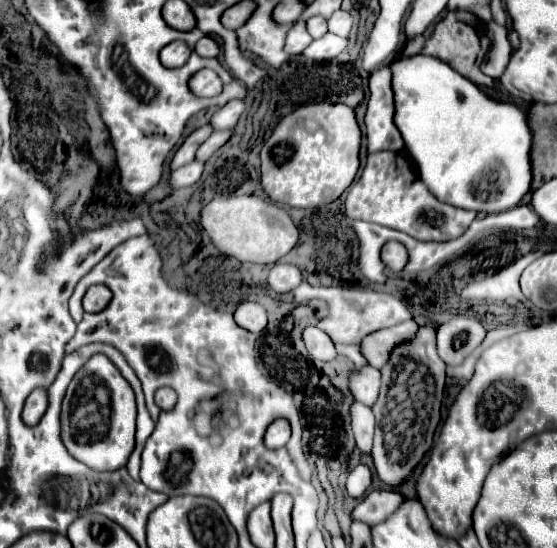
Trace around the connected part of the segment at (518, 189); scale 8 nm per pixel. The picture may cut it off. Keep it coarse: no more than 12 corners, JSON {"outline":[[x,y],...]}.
{"outline":[[427,55],[393,61],[395,127],[439,201],[531,189],[525,111]]}

